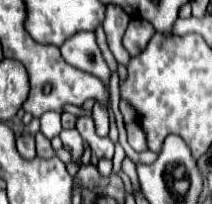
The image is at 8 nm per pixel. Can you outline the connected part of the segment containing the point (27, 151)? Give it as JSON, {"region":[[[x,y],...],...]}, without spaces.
{"region":[[[25,133],[17,137],[17,151],[23,159],[33,159],[35,157],[35,137]]]}

